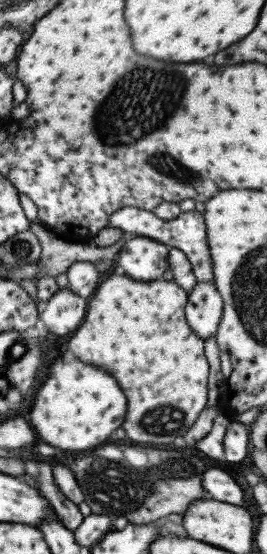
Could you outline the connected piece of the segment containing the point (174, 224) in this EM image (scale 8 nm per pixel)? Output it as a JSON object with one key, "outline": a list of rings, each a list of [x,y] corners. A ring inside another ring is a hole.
{"outline":[[[125,206],[111,213],[107,220],[107,227],[122,230],[123,233],[134,234],[137,237],[150,238],[167,247],[179,249],[191,263],[192,273],[197,281],[213,283],[211,259],[206,241],[206,230],[203,214],[199,206],[190,212],[182,212],[169,221],[159,220],[151,211]]]}

